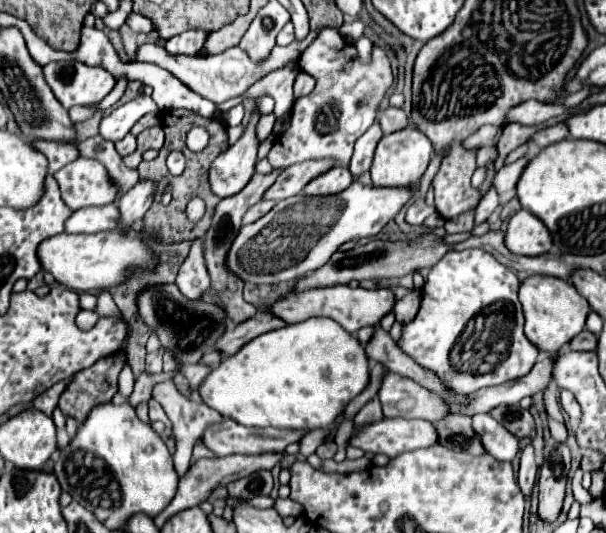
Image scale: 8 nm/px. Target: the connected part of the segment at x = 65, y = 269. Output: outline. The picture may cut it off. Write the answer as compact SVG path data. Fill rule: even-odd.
M102 231L94 235L58 233L42 241L42 245L38 245L38 259L40 259L42 271L52 273L60 285L74 291L110 289L120 281L124 281L126 271L132 265L144 265L144 267L156 265L156 257L142 243L140 237L122 235L120 231Z

